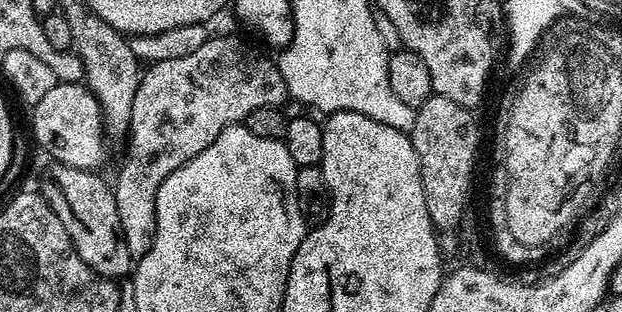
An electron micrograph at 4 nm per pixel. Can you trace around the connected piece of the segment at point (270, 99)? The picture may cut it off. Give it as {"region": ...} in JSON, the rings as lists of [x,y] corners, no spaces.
{"region":[[[228,35],[209,37],[187,57],[158,61],[141,74],[130,113],[128,156],[116,175],[116,183],[114,179],[118,221],[133,260],[138,261],[154,245],[156,194],[162,181],[174,169],[198,157],[222,129],[243,124],[254,109],[280,107],[288,98],[279,66]]]}

